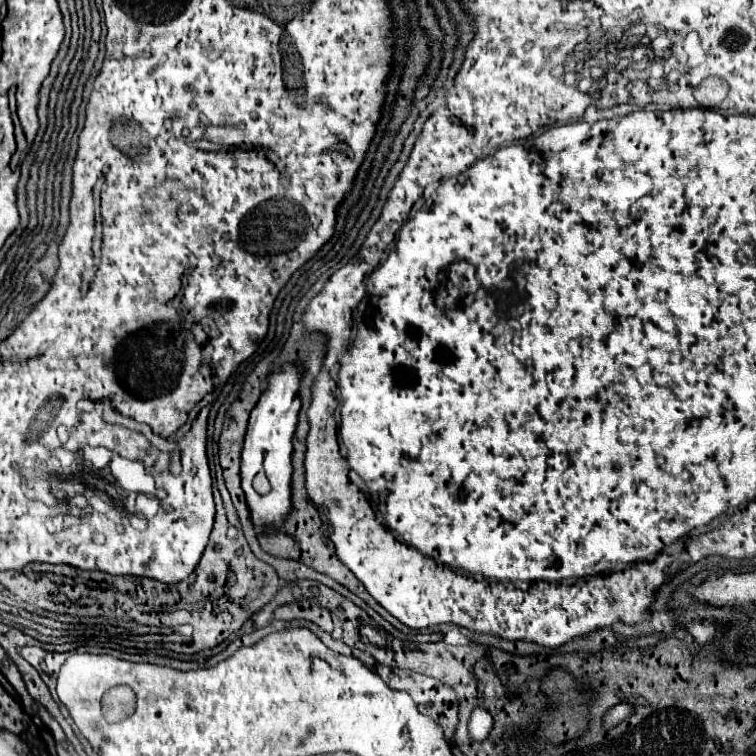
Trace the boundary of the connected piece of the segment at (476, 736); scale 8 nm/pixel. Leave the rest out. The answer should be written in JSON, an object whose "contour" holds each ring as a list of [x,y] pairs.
{"contour":[[[481,705],[473,707],[473,711],[471,711],[471,719],[469,719],[469,727],[467,727],[471,739],[477,741],[477,743],[487,741],[489,735],[491,735],[493,723],[495,723],[495,721],[493,721],[491,713],[489,713],[485,707],[481,707]]]}

